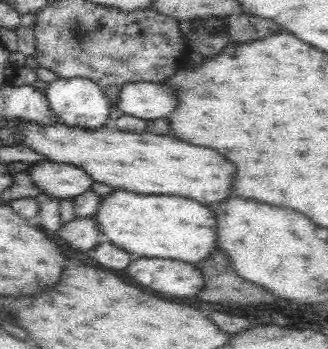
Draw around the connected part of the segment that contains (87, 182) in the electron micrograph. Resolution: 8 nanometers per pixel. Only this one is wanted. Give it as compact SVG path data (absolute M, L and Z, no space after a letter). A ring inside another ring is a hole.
M47 160L32 163L26 170L31 183L49 197L72 199L91 189L94 181L82 169Z

